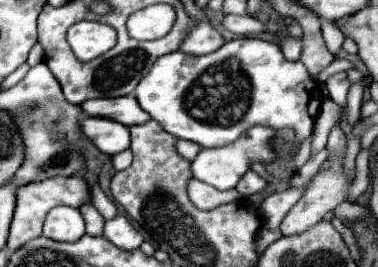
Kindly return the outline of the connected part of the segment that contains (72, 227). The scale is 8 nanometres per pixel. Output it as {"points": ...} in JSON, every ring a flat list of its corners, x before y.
{"points":[[55,207,43,225,43,237,53,241,79,241,85,235,85,223,75,207]]}

